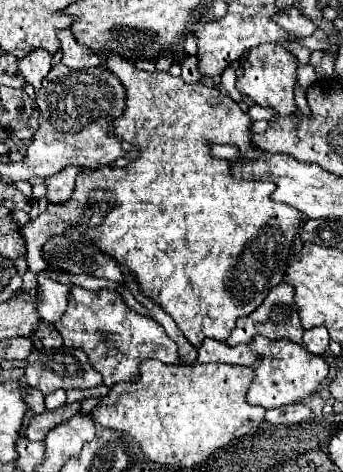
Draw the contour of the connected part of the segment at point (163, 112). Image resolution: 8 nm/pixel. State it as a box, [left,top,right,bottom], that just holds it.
[22,55,308,347]

